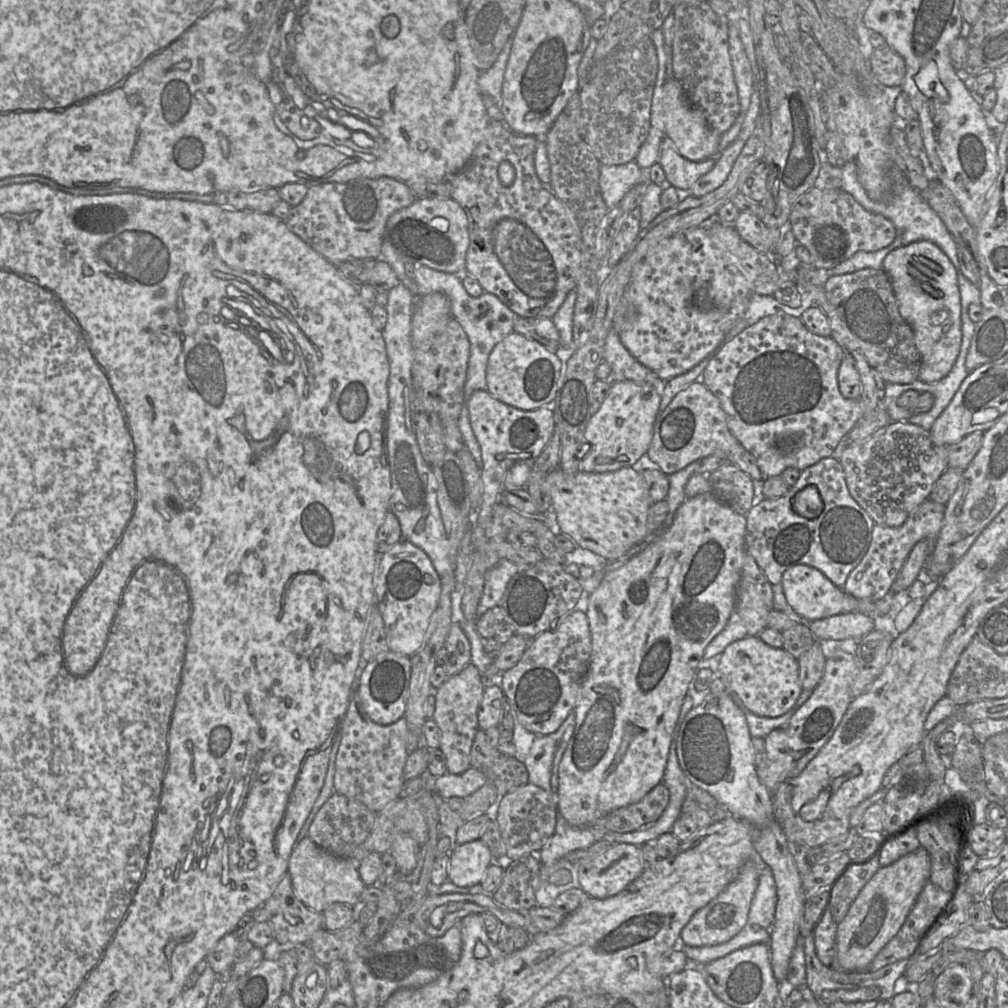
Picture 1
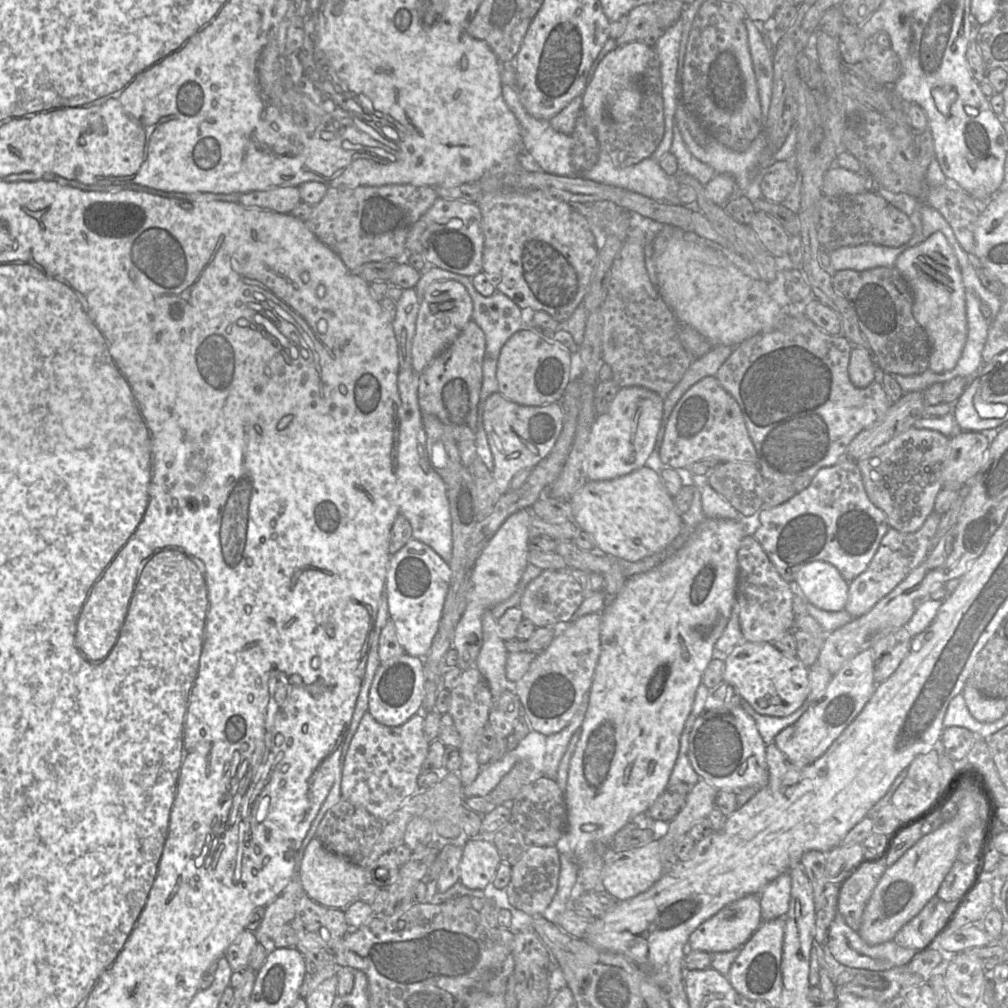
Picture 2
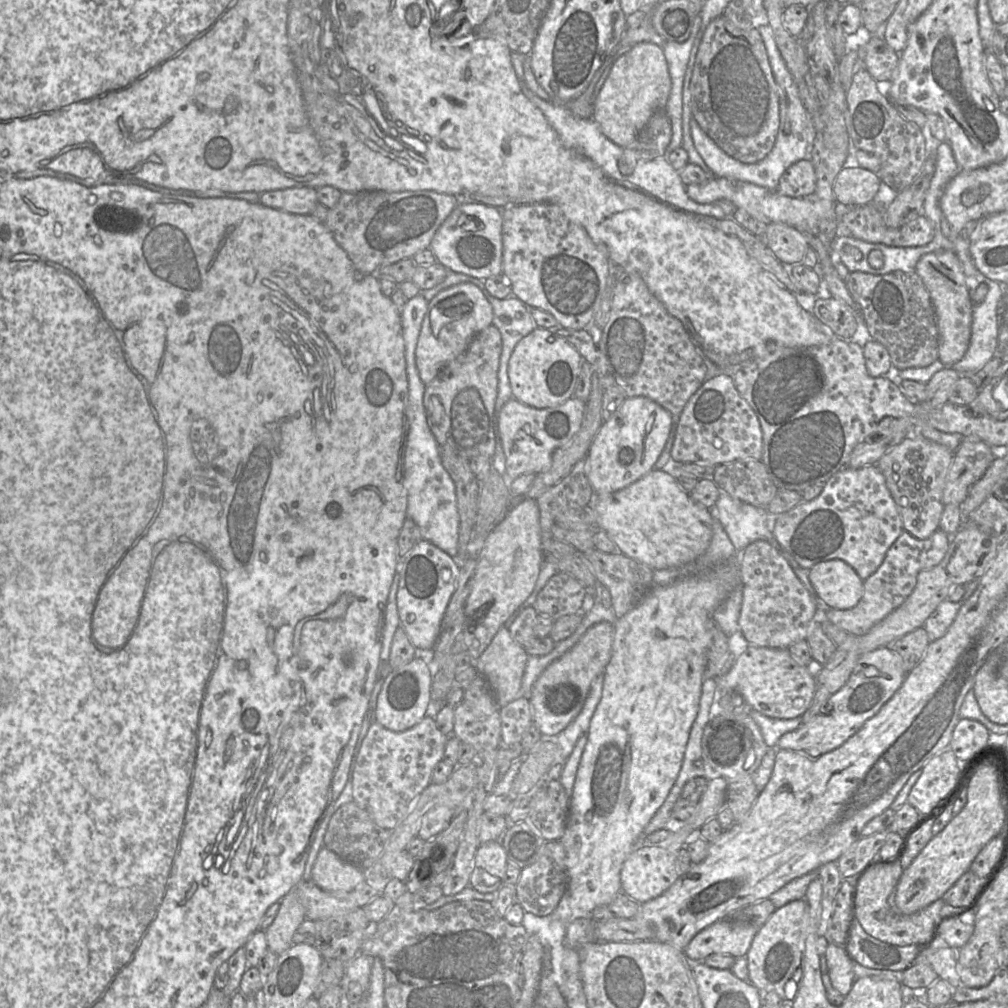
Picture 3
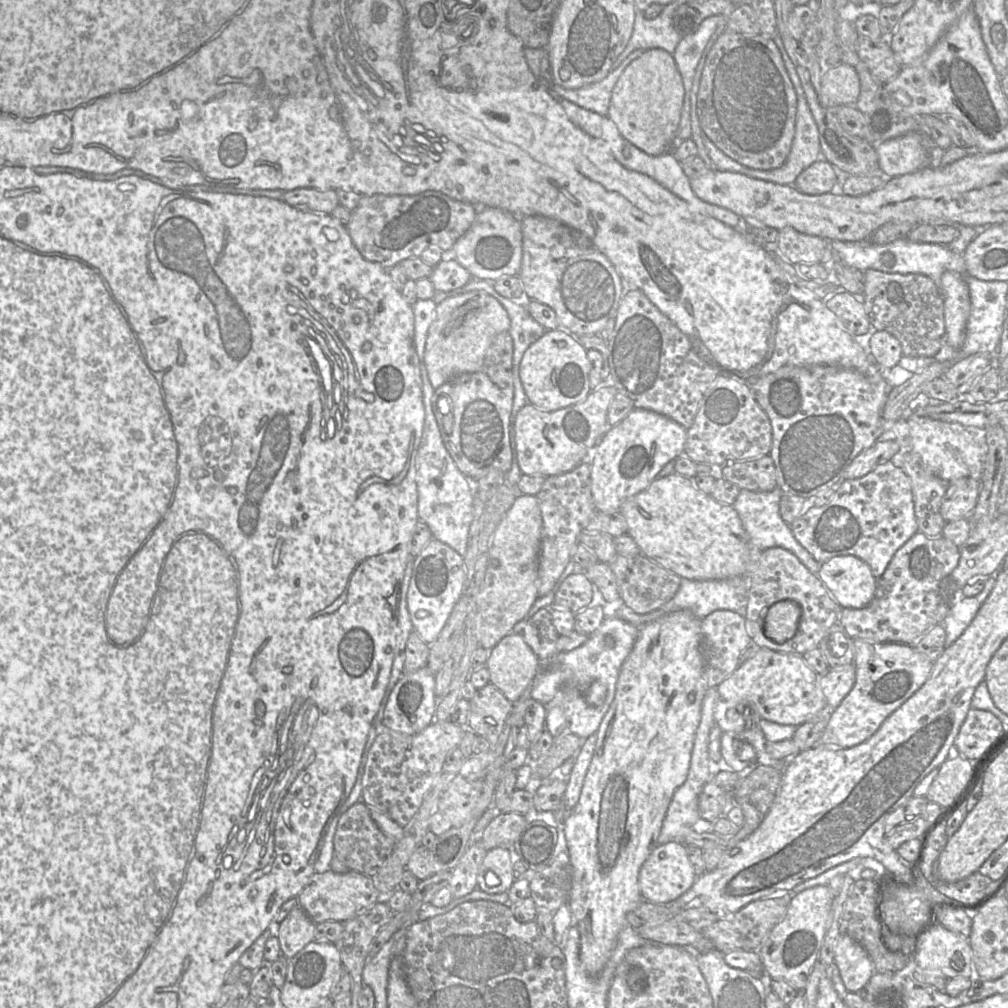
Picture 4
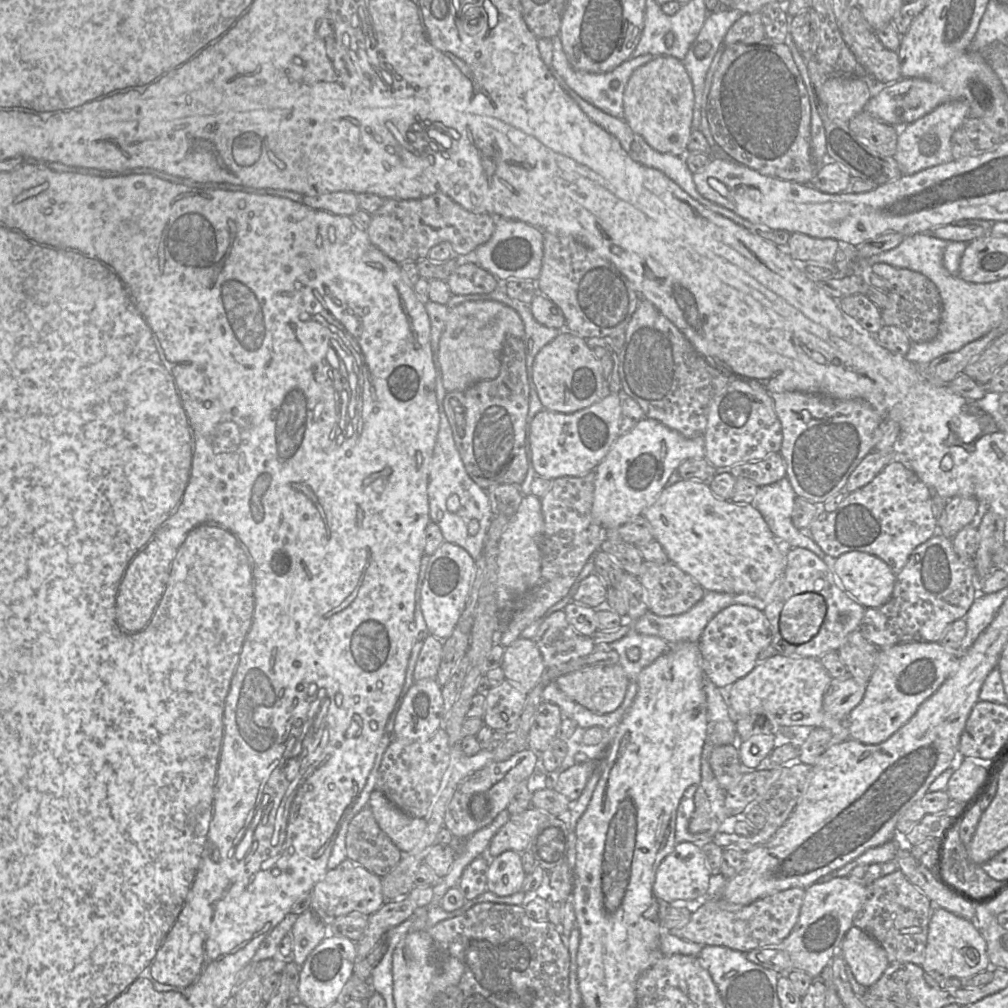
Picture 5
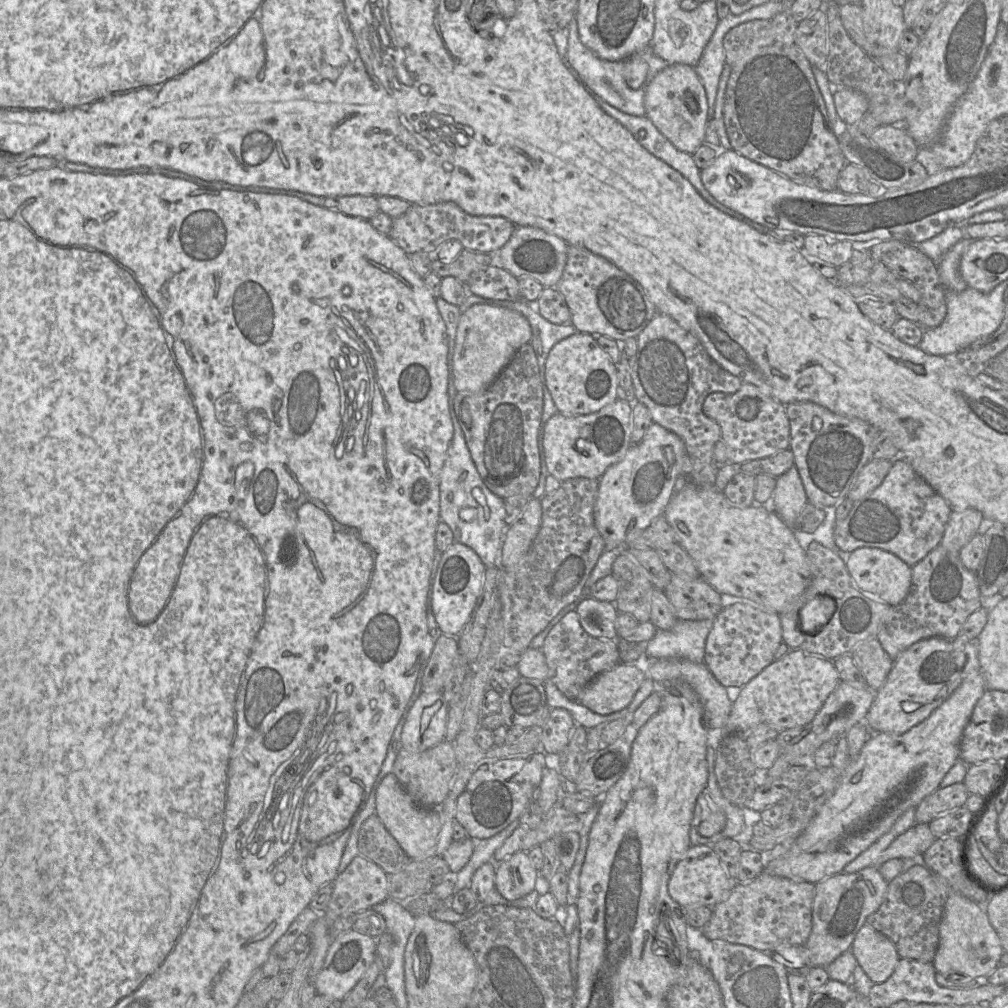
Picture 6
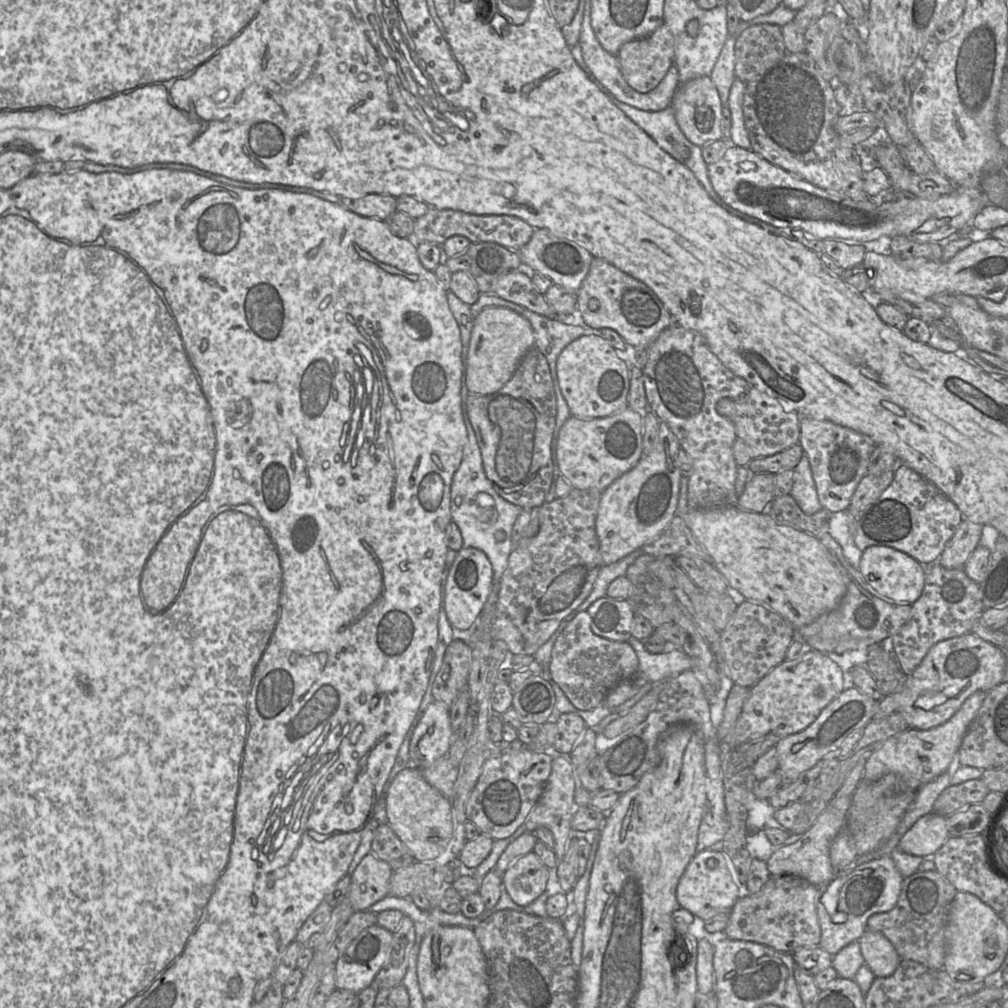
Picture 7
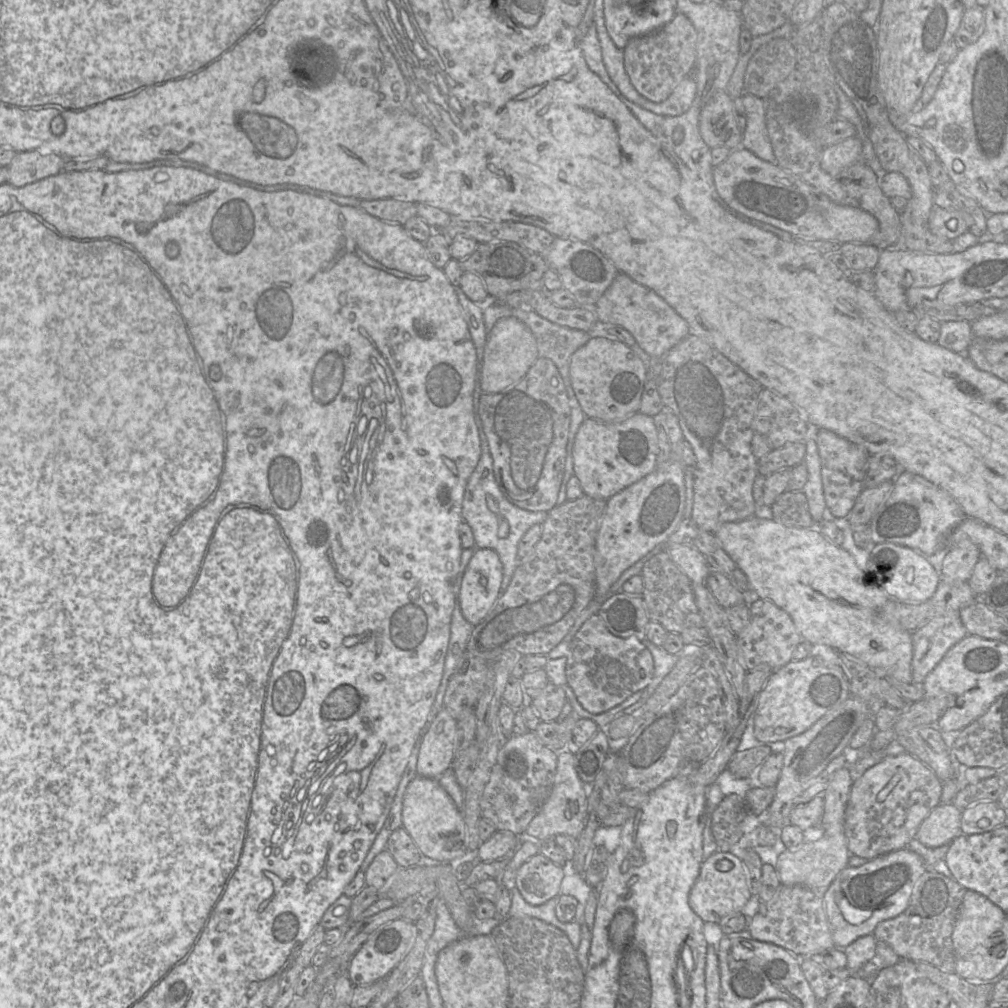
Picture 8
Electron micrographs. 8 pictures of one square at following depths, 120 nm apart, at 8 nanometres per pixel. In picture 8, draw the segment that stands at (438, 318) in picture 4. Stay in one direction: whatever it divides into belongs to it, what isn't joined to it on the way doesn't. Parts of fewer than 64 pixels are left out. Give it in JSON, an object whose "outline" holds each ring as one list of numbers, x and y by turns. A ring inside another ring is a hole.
{"outline":[[515,317,499,319,487,333,478,384,483,394,498,393,522,379,538,358,536,339,531,330]]}

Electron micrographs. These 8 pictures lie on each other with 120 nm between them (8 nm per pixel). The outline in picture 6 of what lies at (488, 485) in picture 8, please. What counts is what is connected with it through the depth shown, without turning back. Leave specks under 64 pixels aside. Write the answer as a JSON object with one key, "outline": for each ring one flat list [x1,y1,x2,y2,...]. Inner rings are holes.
{"outline":[[452,411,454,435,440,474,440,519,453,532,455,542,470,547,486,567,501,567,502,547,508,525,505,522,504,500,493,494,482,481,466,445,461,427]]}

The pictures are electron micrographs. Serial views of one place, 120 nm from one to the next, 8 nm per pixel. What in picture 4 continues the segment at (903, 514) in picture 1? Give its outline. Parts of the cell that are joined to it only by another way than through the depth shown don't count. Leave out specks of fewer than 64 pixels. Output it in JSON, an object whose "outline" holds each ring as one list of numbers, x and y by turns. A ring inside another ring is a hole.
{"outline":[[911,448,901,450,889,461,910,479,918,531,929,537,942,536,945,520,940,508,947,482,933,474]]}

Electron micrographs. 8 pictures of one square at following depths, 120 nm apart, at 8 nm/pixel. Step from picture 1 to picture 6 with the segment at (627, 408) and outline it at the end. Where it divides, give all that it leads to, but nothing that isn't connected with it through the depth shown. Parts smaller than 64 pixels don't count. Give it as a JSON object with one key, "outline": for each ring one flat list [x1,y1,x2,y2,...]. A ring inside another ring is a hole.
{"outline":[[653,422,643,439,632,444,619,462,606,469,598,479,594,506,594,523,604,540,605,549,625,548,628,541,663,514,674,495,681,458,686,453,685,444,676,434]]}

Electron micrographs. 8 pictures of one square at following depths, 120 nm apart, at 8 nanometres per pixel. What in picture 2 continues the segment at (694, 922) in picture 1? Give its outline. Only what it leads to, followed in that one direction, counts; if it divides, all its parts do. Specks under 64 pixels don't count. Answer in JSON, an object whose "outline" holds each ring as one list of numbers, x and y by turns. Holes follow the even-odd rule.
{"outline":[[747,894,730,902,701,923,688,938,690,950,707,953,724,952,742,947,762,923,759,894]]}

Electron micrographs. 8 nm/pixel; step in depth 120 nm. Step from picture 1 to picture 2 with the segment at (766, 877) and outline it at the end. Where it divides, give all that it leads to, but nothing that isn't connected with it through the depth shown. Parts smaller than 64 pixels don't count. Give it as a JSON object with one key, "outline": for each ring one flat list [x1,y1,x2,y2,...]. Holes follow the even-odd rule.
{"outline":[[783,873,770,881,759,893,762,921,785,916,791,898,791,878]]}

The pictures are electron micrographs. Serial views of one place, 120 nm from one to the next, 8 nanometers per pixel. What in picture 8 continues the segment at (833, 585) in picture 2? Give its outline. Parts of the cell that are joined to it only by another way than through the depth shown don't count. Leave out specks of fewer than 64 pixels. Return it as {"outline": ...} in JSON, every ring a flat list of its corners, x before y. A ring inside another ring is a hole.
{"outline":[[880,543,874,546,867,563,867,574,891,598,907,604,928,601,941,579,940,574,924,555,894,543]]}

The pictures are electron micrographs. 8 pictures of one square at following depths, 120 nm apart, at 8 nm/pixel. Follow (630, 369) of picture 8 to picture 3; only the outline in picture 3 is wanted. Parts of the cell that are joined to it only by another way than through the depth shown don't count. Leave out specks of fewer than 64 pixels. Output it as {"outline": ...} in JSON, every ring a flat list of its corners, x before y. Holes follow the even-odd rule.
{"outline":[[536,328,515,346,508,364,513,398,534,408,555,407,573,397,582,357,564,338,546,328]]}

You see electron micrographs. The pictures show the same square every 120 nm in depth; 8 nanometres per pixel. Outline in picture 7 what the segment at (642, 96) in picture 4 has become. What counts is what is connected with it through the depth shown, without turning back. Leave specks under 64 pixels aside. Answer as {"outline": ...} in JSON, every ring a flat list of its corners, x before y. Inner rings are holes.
{"outline":[[702,76,680,84,670,107,674,109,675,119,682,133,694,145,702,148,708,143,723,139,722,104,709,77]]}

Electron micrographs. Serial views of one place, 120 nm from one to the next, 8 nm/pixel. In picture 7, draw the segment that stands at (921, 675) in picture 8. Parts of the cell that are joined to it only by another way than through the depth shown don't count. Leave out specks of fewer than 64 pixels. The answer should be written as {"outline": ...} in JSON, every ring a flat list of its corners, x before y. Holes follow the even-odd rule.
{"outline":[[938,562,925,566,922,594,911,604,910,619,890,637,889,650,902,672,910,675,933,645,971,633,974,622,981,618,983,610,981,589,963,569,946,569]]}

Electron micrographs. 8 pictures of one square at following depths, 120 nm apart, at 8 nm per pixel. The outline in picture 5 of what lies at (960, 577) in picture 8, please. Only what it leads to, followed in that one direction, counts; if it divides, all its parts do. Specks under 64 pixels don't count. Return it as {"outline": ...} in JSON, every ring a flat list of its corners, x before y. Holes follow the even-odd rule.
{"outline":[[953,497,938,520,938,534,952,539,961,529,971,525,977,513,978,501,972,497]]}

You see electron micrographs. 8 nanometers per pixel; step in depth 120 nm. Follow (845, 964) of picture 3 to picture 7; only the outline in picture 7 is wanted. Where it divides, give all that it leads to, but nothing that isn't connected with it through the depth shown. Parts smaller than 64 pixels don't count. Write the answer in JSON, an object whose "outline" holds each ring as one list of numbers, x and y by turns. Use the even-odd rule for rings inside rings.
{"outline":[[867,929,858,942,864,962,876,978,885,978,895,972,901,958,883,934]]}

